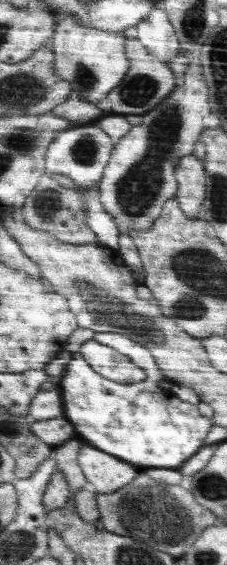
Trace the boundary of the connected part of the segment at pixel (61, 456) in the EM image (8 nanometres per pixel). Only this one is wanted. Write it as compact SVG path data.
M75 437L57 447L54 447L52 455L58 463L58 469L62 472L63 477L71 488L71 495L75 495L79 489L87 487L87 478L83 475L83 469L79 465L79 453L84 443L82 438Z

